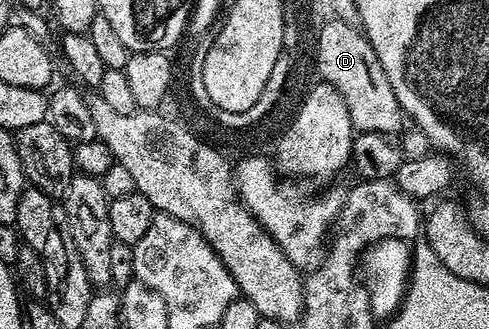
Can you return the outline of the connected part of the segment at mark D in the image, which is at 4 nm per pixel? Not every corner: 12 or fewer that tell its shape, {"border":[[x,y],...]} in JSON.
{"border":[[327,19],[318,76],[361,133],[398,134],[403,108],[362,28]]}

